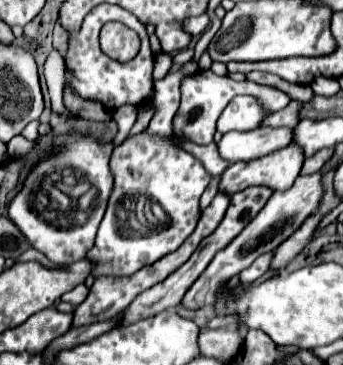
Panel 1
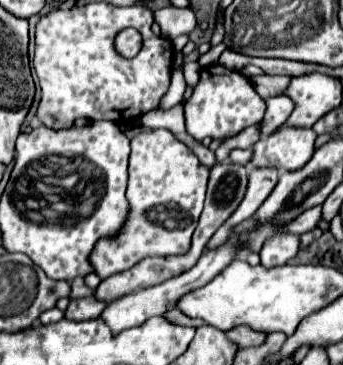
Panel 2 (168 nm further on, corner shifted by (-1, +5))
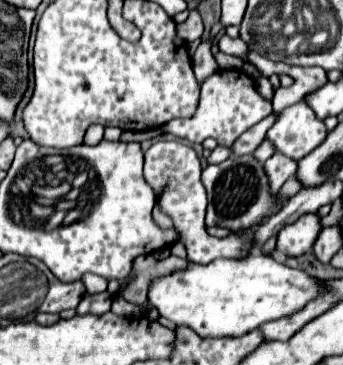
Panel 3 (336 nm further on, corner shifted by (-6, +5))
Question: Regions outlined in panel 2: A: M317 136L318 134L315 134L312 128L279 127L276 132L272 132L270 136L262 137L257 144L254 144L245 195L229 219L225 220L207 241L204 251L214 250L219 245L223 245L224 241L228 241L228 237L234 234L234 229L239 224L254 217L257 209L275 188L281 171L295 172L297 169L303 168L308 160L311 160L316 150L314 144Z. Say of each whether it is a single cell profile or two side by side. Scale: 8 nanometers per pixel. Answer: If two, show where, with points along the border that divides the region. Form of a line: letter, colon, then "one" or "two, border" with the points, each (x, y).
A: two, border (249, 168), (275, 167), (280, 171)

